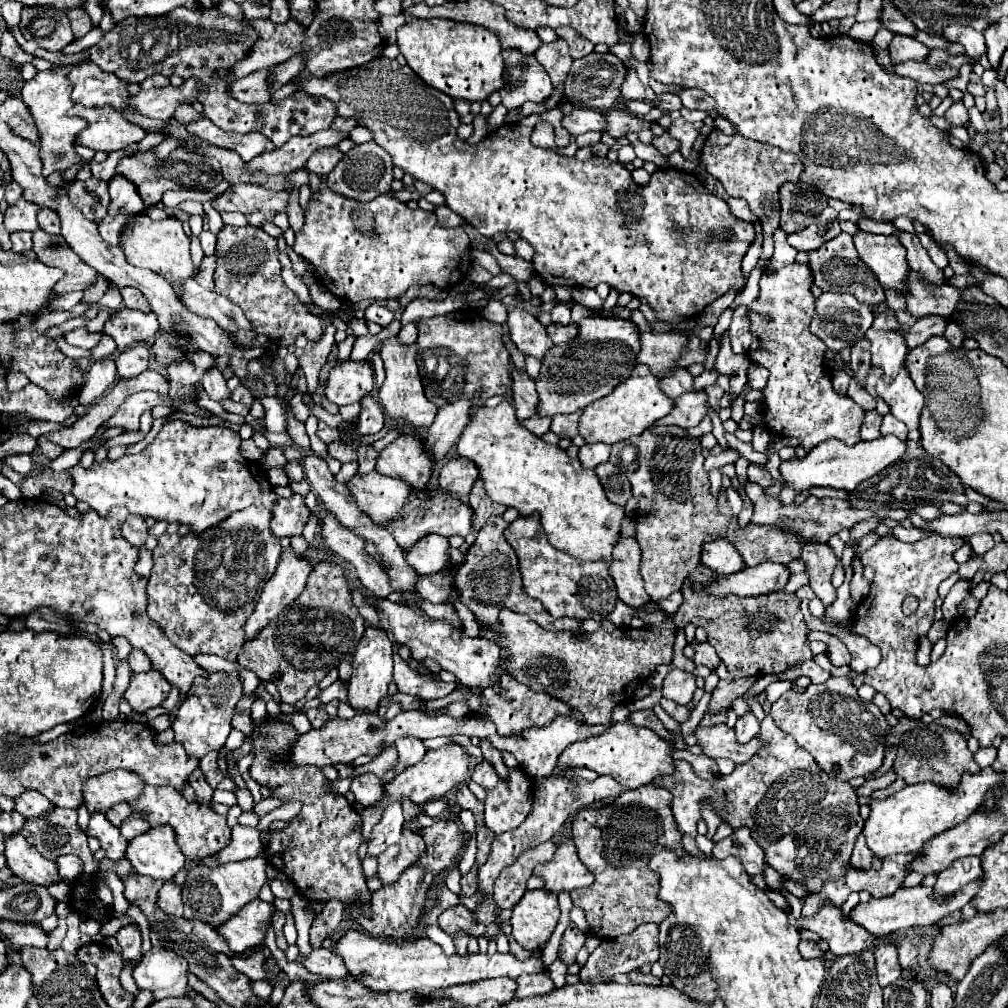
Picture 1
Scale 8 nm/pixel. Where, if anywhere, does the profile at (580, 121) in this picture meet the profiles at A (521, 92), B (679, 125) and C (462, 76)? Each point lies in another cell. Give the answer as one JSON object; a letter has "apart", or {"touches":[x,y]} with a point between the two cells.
{"A":"apart","B":"apart","C":"apart"}

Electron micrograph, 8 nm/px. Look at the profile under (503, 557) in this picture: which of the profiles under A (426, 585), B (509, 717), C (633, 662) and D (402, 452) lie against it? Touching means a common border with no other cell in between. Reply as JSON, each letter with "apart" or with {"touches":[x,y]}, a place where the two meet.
{"A":{"touches":[451,578]},"B":"apart","C":{"touches":[530,619]},"D":"apart"}

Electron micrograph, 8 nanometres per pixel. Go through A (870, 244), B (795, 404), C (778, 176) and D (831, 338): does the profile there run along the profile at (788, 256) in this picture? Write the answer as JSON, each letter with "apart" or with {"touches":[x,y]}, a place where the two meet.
{"A":"apart","B":{"touches":[780,267]},"C":{"touches":[773,246]},"D":"apart"}

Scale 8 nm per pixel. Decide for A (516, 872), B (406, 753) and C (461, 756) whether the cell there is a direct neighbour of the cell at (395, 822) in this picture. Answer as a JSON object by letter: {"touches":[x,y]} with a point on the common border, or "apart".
{"A":"apart","B":"apart","C":{"touches":[393,802]}}

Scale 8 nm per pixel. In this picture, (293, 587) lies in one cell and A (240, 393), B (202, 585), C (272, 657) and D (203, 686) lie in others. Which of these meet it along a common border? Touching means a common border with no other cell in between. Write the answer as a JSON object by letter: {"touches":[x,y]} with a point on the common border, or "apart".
{"A":"apart","B":{"touches":[260,595]},"C":{"touches":[284,608]},"D":"apart"}

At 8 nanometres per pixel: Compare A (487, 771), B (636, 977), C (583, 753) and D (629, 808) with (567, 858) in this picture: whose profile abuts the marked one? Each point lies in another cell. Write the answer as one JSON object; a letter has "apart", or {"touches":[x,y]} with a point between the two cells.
{"A":"apart","B":"apart","C":"apart","D":{"touches":[582,863]}}

